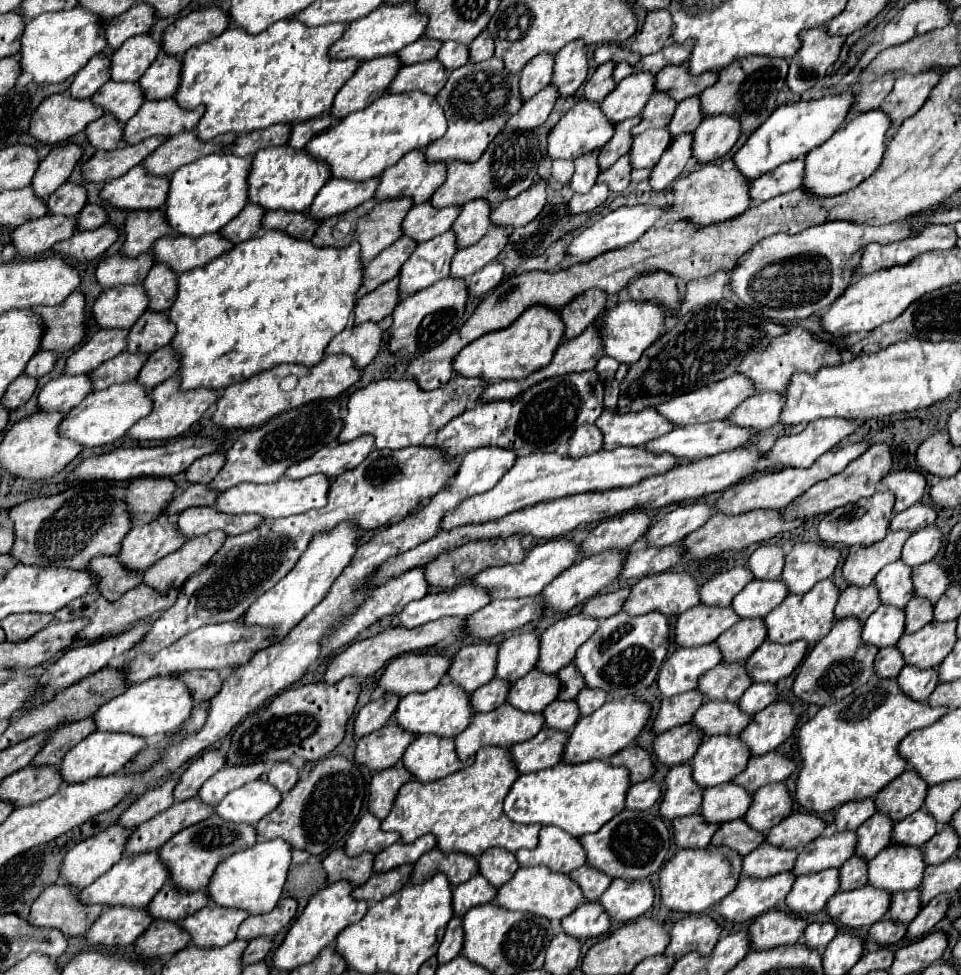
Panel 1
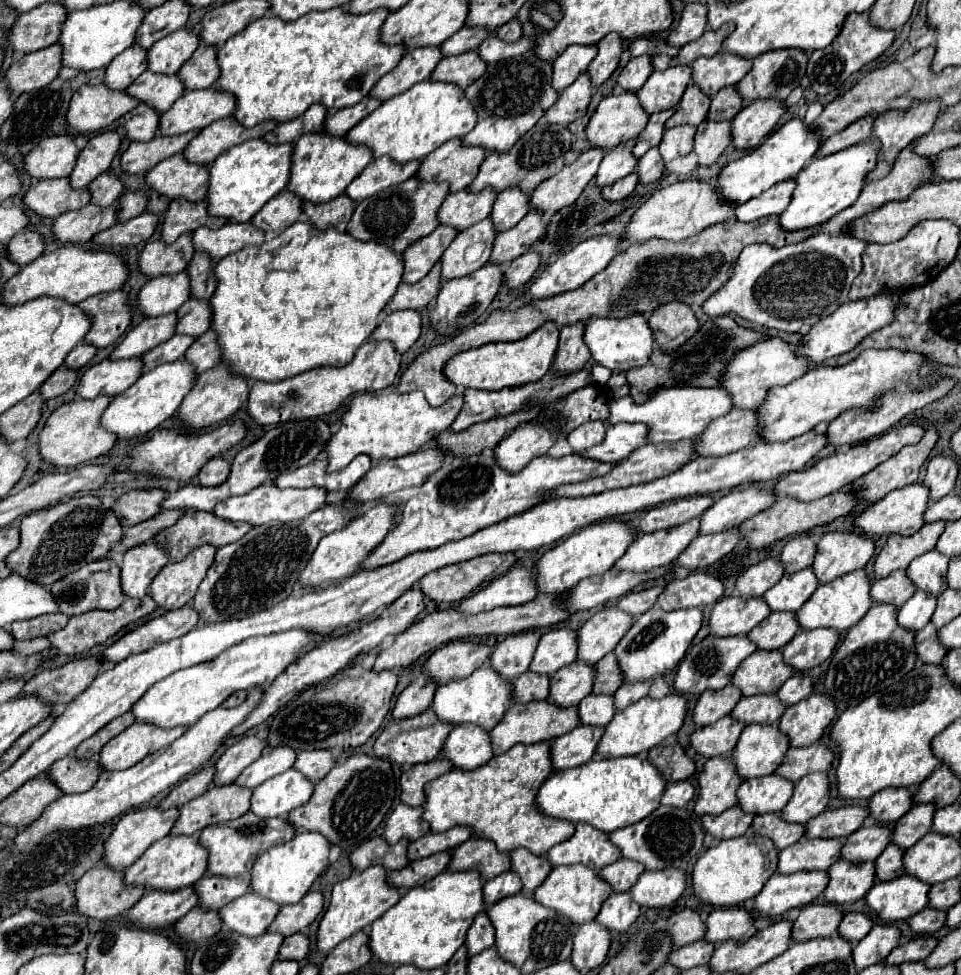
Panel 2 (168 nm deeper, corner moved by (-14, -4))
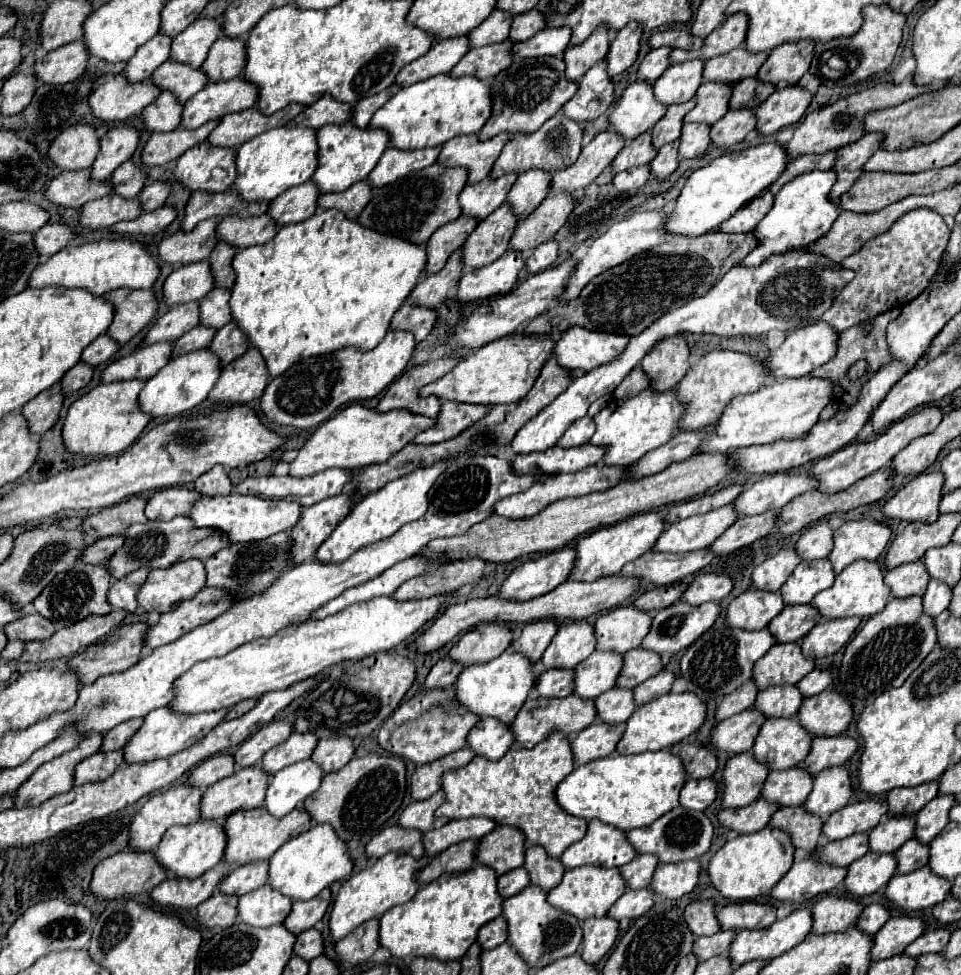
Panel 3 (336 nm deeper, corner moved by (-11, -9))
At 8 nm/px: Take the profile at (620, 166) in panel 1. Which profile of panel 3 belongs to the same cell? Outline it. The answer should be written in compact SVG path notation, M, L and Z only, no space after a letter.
M676 139L676 141L672 141L672 143L666 143L666 145L658 151L656 159L650 163L654 177L664 179L664 177L668 177L670 173L674 173L674 171L678 169L678 147L680 147L680 141Z

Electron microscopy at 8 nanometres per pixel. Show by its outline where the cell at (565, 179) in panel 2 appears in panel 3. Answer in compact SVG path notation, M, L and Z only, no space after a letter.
M602 131L598 133L580 153L578 161L564 171L558 171L552 179L552 193L556 191L584 191L622 151L626 139L616 135L616 131Z

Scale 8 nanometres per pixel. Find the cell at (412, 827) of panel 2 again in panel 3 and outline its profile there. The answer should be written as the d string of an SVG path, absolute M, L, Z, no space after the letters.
M442 789L438 793L434 793L432 797L424 799L424 801L410 803L402 811L398 825L406 827L406 829L418 829L422 833L426 833L430 829L436 829L436 823L438 823L438 827L442 827L446 819L436 819L434 817L434 811L440 807L440 803L444 803L444 791Z

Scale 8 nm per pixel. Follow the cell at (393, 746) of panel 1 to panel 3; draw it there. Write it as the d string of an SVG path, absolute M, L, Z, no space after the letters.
M456 687L446 689L428 689L418 691L412 699L404 701L380 727L378 743L384 751L408 759L416 765L432 763L448 753L466 747L468 731L480 721L482 717L472 715L472 711L460 707L456 703Z

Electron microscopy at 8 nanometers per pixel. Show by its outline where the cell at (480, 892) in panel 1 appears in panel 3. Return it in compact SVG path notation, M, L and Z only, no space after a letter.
M524 867L512 869L512 871L498 877L498 891L504 899L520 893L528 885L530 885L530 877L528 877L528 871Z

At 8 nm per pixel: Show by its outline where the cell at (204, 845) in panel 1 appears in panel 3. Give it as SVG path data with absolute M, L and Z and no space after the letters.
M264 807L248 809L248 811L236 811L226 819L226 835L228 835L228 845L226 845L226 861L230 865L244 865L244 863L254 863L254 861L264 861L270 859L278 847L282 847L286 841L292 837L298 837L300 833L308 831L314 825L312 817L304 809L290 811L284 815L284 819L276 819L264 811Z

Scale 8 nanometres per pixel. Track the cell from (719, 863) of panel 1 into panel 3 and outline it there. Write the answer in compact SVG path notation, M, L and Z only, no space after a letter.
M764 827L750 835L738 835L730 839L710 861L708 875L712 885L728 899L750 901L760 895L768 895L780 877L788 873L794 863L794 843L790 835L778 827Z

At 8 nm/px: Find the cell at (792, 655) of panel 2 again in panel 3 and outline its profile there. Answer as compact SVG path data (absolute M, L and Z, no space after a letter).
M828 619L820 621L804 639L802 639L802 651L810 657L828 657L836 653L840 647L844 647L862 619Z

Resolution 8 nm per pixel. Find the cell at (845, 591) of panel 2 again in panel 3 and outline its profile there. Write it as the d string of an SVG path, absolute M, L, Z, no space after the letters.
M856 561L848 565L834 581L832 587L820 591L812 605L820 611L826 619L842 619L842 617L872 617L884 609L884 605L890 601L892 593L890 587L884 583L884 575L880 571L878 561Z

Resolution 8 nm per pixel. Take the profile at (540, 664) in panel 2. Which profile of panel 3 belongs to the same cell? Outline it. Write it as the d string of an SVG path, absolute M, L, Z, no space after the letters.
M572 621L562 625L540 659L546 669L574 669L596 649L594 625L588 621Z

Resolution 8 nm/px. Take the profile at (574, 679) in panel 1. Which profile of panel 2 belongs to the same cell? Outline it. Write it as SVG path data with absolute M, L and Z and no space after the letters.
M607 654L595 664L595 686L593 694L613 694L621 686L621 670L617 666L615 654Z

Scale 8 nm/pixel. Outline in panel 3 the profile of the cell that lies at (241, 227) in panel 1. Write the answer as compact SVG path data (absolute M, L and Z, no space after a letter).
M306 181L302 185L296 185L282 195L278 195L268 209L268 215L278 223L278 229L288 225L288 223L298 223L308 217L312 217L318 209L318 199L320 191L316 191L316 183Z

